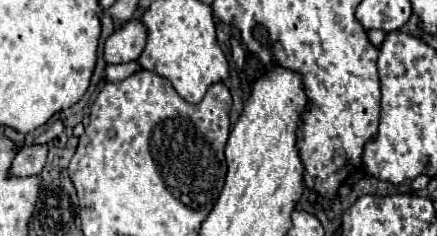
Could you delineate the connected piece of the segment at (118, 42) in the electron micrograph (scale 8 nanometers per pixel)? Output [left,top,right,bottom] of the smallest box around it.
[104,19,148,63]

